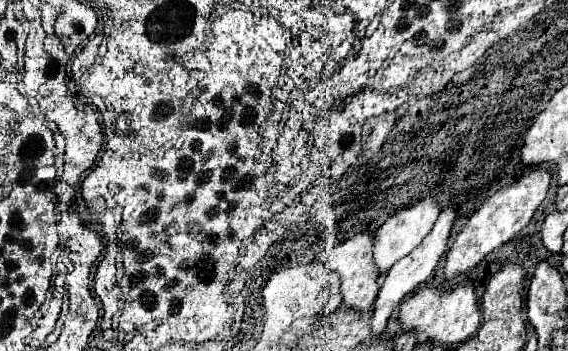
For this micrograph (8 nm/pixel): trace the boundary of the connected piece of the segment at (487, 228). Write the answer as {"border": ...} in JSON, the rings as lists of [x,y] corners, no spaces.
{"border":[[[533,170],[519,180],[515,180],[511,186],[501,188],[491,198],[483,202],[483,206],[467,220],[463,230],[457,234],[453,246],[447,252],[443,274],[447,282],[455,282],[459,276],[465,276],[469,270],[473,270],[487,254],[491,254],[495,248],[517,236],[527,222],[533,218],[539,204],[545,200],[545,194],[549,190],[551,174],[547,170]]]}

